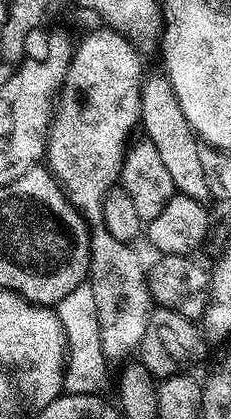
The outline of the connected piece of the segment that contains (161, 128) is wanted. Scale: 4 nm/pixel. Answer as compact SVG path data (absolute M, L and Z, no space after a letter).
M148 73L142 79L139 88L139 122L145 133L146 141L157 148L161 161L173 179L176 191L189 196L193 200L206 203L211 194L205 184L205 158L199 155L201 143L191 130L191 125L185 120L181 106L177 104L177 96L169 84L169 80L162 73Z

